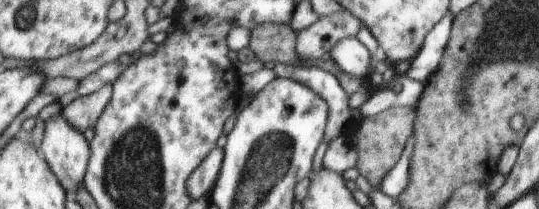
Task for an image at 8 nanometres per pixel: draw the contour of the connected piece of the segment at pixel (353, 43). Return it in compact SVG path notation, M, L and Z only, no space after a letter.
M355 37L339 39L329 50L338 67L352 77L365 80L369 74L369 51Z

